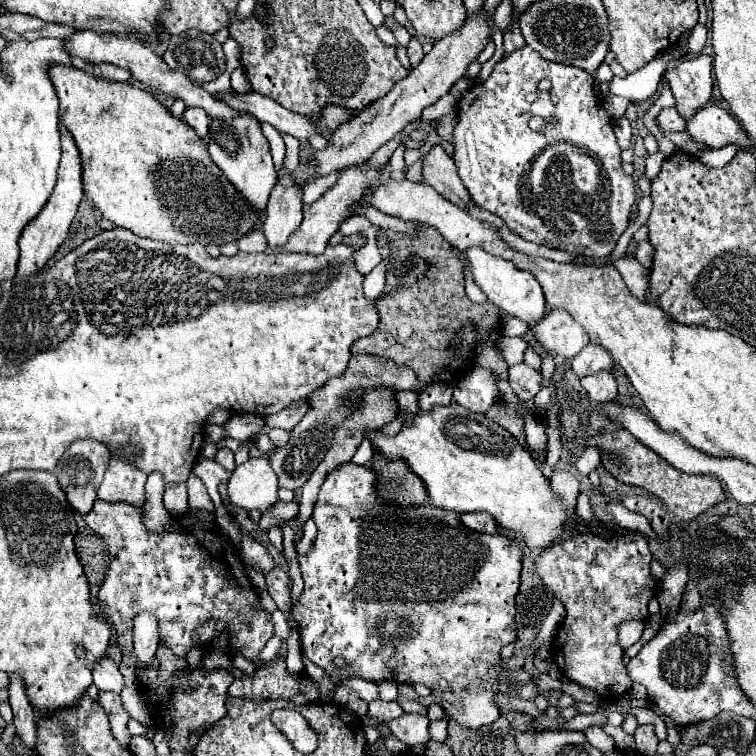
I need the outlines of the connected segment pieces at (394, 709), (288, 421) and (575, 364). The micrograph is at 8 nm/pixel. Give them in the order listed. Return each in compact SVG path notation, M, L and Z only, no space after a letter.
M375 700L375 702L371 702L371 704L369 704L369 714L371 714L371 716L375 716L375 718L379 718L379 720L389 722L389 720L393 720L393 718L397 718L397 716L405 714L405 712L403 712L403 708L401 708L397 702L383 702L383 700Z
M299 400L293 402L293 406L287 406L283 412L271 414L265 418L265 430L273 430L273 428L283 428L283 430L293 430L293 426L297 426L301 422L301 418L305 416L305 412L309 410L309 402Z
M589 344L571 360L571 368L579 378L583 378L583 376L601 372L601 370L613 370L615 362L603 346Z

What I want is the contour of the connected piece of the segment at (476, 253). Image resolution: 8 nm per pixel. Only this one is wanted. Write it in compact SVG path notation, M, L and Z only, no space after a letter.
M473 246L469 248L467 252L467 260L469 260L469 266L471 266L471 274L473 274L473 280L475 284L485 292L485 296L505 314L509 316L515 316L515 318L521 318L529 324L537 322L543 318L543 312L545 312L545 298L543 298L543 290L539 286L539 282L535 280L533 274L525 272L525 270L519 270L513 262L507 262L507 260L501 260L497 256L491 256L487 254L485 250Z

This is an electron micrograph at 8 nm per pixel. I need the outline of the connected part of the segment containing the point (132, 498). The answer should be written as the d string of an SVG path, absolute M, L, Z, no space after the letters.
M111 458L97 494L105 502L127 502L133 506L143 506L145 480L147 476L135 466L119 458Z

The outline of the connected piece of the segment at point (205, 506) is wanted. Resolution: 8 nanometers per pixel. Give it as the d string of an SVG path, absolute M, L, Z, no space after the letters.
M195 474L189 476L189 480L187 480L187 490L189 490L189 506L201 508L201 510L207 510L207 512L213 512L213 510L215 510L211 498L209 498L205 486L203 486L203 482L201 482Z

